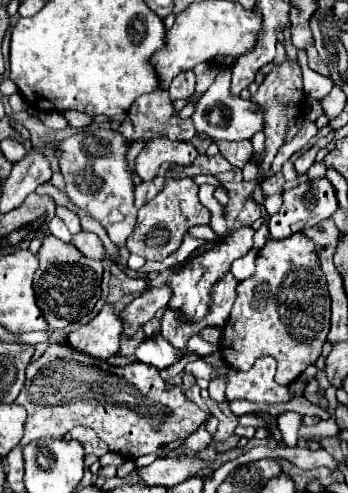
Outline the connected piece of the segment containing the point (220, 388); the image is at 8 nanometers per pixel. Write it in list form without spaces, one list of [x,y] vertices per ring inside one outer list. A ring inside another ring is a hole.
[[[220,379],[210,381],[210,385],[208,385],[208,395],[210,395],[210,399],[216,401],[216,403],[226,401],[226,383],[220,381]]]

